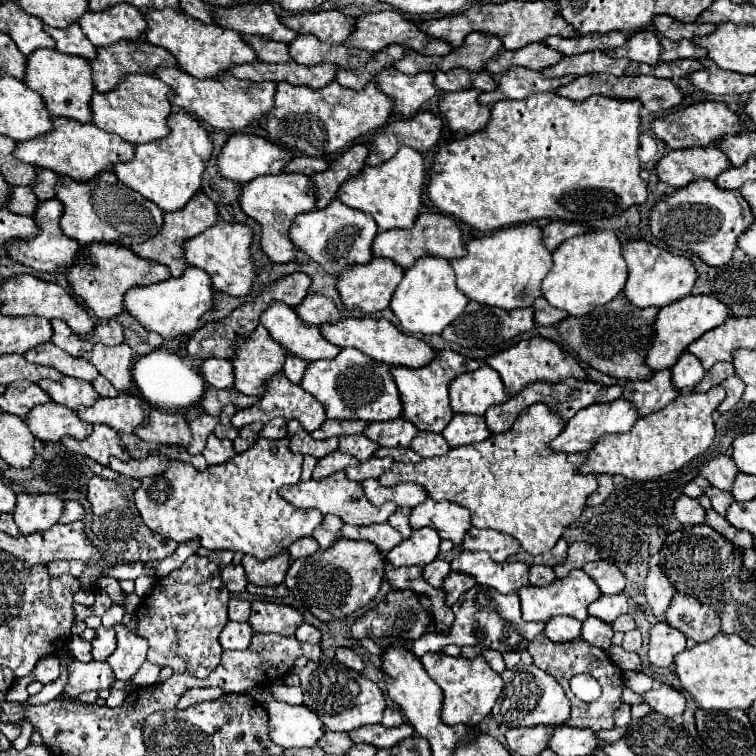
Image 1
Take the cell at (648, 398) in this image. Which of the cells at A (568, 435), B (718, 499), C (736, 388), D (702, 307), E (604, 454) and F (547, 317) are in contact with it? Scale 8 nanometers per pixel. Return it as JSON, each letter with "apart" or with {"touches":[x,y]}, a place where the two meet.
{"A":{"touches":[631,403]},"B":"apart","C":"apart","D":{"touches":[661,369]},"E":{"touches":[662,407]},"F":"apart"}

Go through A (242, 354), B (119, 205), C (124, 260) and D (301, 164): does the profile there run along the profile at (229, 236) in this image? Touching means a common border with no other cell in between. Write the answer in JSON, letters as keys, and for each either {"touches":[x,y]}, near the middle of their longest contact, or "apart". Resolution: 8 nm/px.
{"A":"apart","B":"apart","C":"apart","D":"apart"}

